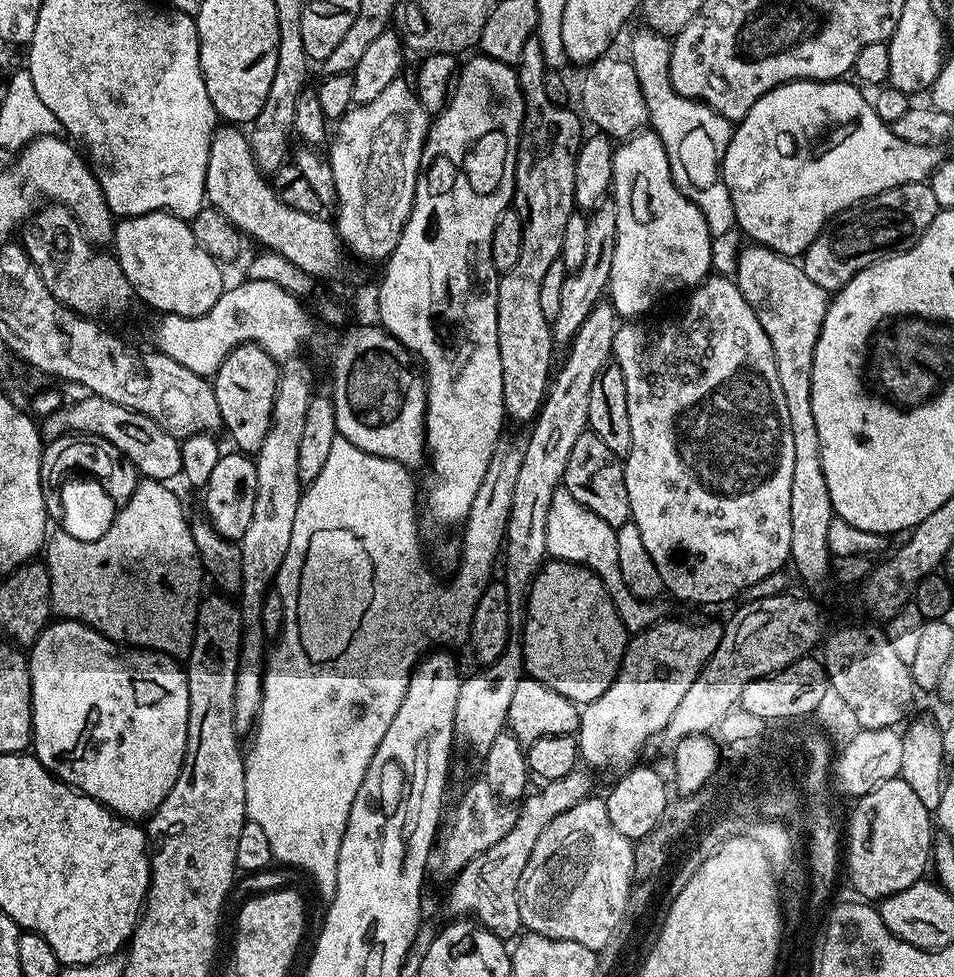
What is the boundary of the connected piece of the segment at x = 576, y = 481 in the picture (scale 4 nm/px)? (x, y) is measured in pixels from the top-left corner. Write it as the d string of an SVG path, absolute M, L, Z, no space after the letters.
M589 430L580 435L578 442L574 442L574 450L570 450L570 462L566 462L562 484L570 494L574 494L574 498L578 498L578 502L582 502L582 506L586 506L586 510L594 510L594 514L598 514L598 518L602 518L602 522L606 522L611 528L617 529L621 524L629 523L632 511L626 494L621 457L616 456L614 450L610 450L610 446L606 446L606 442L598 438L598 434Z

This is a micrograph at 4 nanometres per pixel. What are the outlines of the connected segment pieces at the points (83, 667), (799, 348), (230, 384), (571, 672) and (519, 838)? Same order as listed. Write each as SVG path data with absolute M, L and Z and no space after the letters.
M63 618L57 619L55 622L49 623L43 630L40 631L39 638L36 639L30 646L30 651L27 653L28 670L30 672L30 686L32 687L32 746L31 751L34 753L36 759L42 762L42 766L47 768L49 772L58 780L63 780L65 784L71 784L77 792L82 792L84 795L94 798L99 804L109 808L110 811L115 812L117 816L123 816L124 819L133 822L143 821L145 818L152 815L158 810L158 806L162 806L162 802L166 798L166 794L170 794L170 786L174 786L174 782L178 782L178 770L182 770L182 762L186 754L186 734L188 733L188 711L190 710L190 700L188 698L188 691L186 690L186 671L183 667L180 668L175 659L167 654L153 652L151 650L125 650L118 646L117 641L108 639L103 632L92 628L89 624L82 624L79 620L65 620Z
M749 243L740 252L734 279L746 302L756 311L770 346L774 346L774 362L778 366L778 382L786 394L786 410L790 410L790 434L794 434L794 478L790 481L790 564L808 584L829 579L834 559L828 550L828 535L834 519L830 490L826 490L826 474L822 474L822 458L818 446L818 426L814 426L814 410L810 406L814 346L820 337L822 322L830 303L829 293L806 278L803 267L795 259L780 256L760 244Z
M239 344L237 348L222 362L220 369L216 371L214 379L211 381L214 390L214 398L218 398L218 410L220 411L220 423L232 435L232 440L237 449L245 454L255 454L259 452L262 442L272 425L272 411L274 410L274 398L278 390L281 369L277 361L266 354L257 344Z
M549 559L532 579L522 633L524 666L531 679L550 686L550 690L556 690L562 694L562 698L581 706L594 702L594 698L606 694L610 682L620 669L629 639L629 633L624 631L624 624L616 613L612 599L608 597L604 583L589 568L565 560Z
M578 766L563 778L541 783L537 792L529 791L519 805L514 830L510 830L506 838L494 842L490 850L478 854L478 858L471 860L456 873L451 881L452 889L448 892L448 912L452 915L449 917L475 918L501 940L511 941L522 928L518 894L522 870L526 870L526 862L530 862L530 850L534 850L534 842L538 842L542 830L546 830L546 826L550 826L550 822L558 818L558 814L570 810L570 806L593 795L591 775L593 773L587 767Z

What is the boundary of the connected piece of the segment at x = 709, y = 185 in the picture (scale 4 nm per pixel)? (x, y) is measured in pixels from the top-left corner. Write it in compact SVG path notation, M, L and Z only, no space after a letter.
M640 28L630 44L630 59L638 76L638 86L648 107L651 131L666 146L666 158L678 190L702 210L713 237L720 238L736 228L736 215L730 198L730 190L724 181L724 155L732 137L733 121L727 120L701 100L691 100L678 94L670 78L669 37Z

